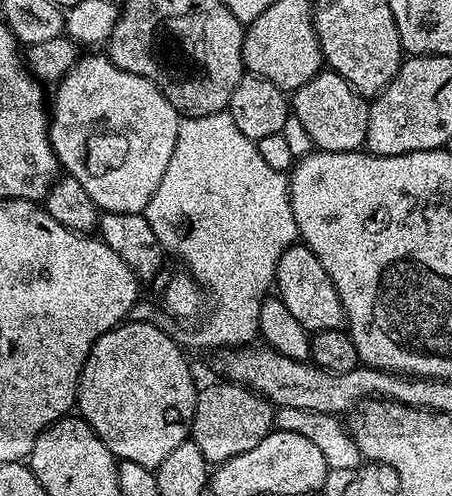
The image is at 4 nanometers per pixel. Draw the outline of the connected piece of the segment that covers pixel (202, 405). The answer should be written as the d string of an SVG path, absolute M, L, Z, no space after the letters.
M220 380L217 386L208 386L196 395L196 411L192 421L191 441L202 448L209 464L219 464L242 452L250 452L258 440L274 429L274 407L260 394L238 386L235 382Z

